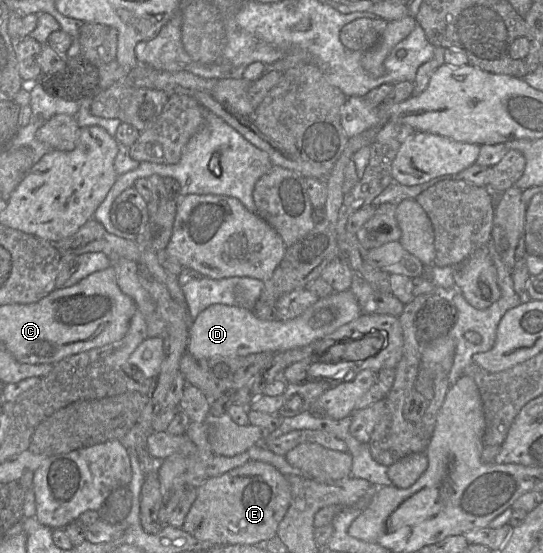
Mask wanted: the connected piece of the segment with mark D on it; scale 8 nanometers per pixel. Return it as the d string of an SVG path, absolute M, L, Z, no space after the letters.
M350 290L334 292L328 297L320 298L301 315L290 320L261 320L251 309L214 304L191 321L186 352L207 360L213 357L246 357L260 352L276 354L322 341L361 314L358 301Z

